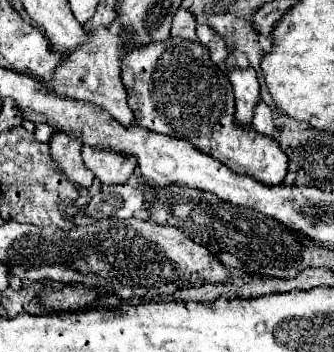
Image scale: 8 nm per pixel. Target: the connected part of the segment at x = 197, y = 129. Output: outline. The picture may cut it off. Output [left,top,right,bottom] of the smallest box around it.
[122,37,288,187]

